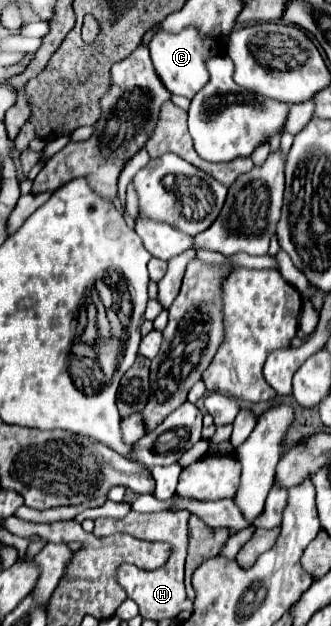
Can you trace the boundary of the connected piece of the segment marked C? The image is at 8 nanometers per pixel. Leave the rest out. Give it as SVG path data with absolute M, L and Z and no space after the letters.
M186 27L178 35L158 33L150 41L150 57L154 61L154 67L162 83L170 87L172 95L194 97L208 83L208 71L204 67L204 61L206 61L206 55L214 55L214 53L220 53L220 41L204 39L202 35L198 35L196 27Z

